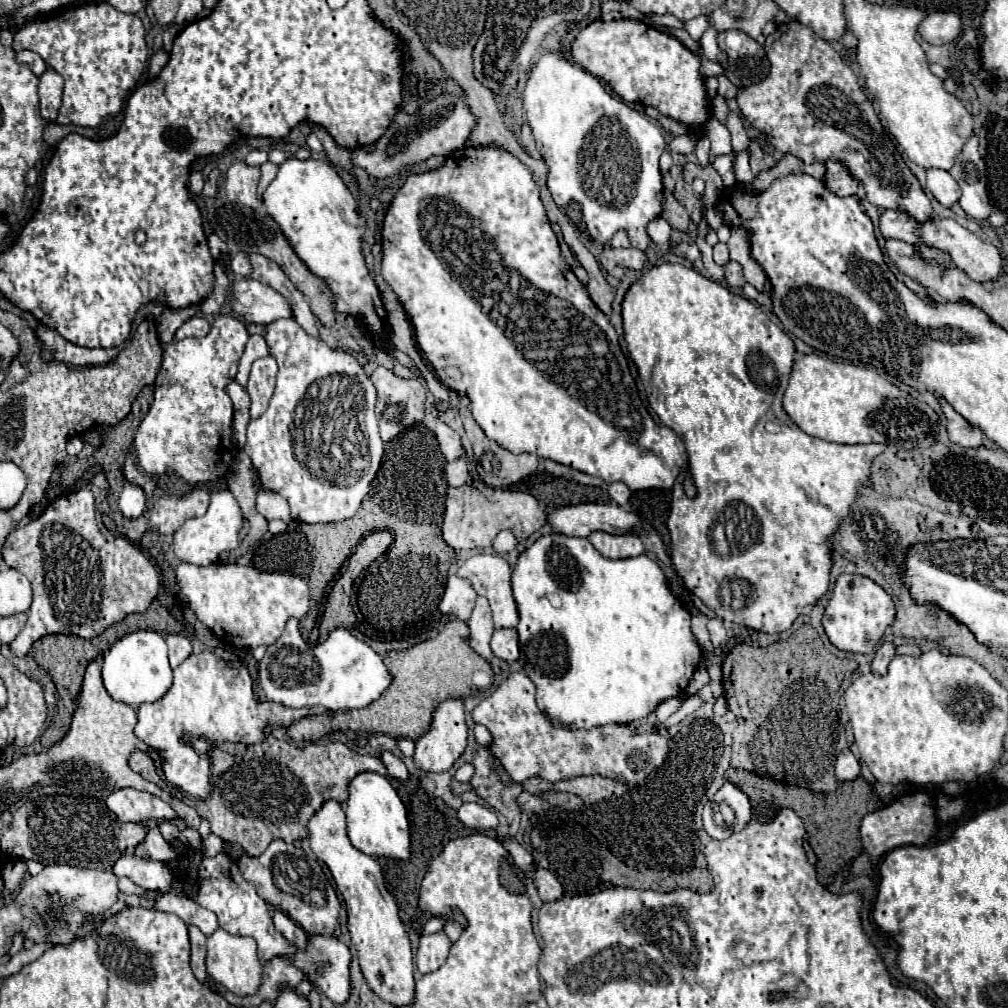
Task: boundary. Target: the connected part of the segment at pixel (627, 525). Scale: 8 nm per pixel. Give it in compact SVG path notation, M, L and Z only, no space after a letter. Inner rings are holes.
M579 503L555 507L547 515L555 533L569 537L587 537L593 531L627 533L639 523L635 513L623 511L617 503Z

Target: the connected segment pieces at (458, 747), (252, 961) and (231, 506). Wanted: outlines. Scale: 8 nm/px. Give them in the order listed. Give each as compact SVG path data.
M445 699L439 703L439 707L433 711L431 727L429 731L417 739L415 743L415 755L413 761L423 771L443 773L453 767L453 763L461 757L461 753L467 747L467 723L465 723L465 705L461 699Z
M217 929L207 939L207 971L209 975L225 985L235 995L255 995L261 987L263 979L263 965L257 957L257 943L251 937L237 937L229 935L223 929Z
M221 489L221 491L213 491L211 493L211 503L205 515L201 517L193 517L187 519L173 535L173 551L177 555L177 559L193 563L193 565L211 565L217 561L217 555L223 551L233 551L239 547L241 539L239 539L239 531L243 527L245 519L243 513L239 509L237 499L233 497L233 493L229 489Z

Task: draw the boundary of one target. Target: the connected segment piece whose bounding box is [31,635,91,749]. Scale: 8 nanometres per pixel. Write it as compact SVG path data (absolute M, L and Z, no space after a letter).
M45 635L33 643L31 655L39 663L39 667L43 667L53 677L53 683L59 693L57 713L53 715L53 723L41 735L41 745L47 749L47 747L59 743L63 739L63 735L69 731L69 723L71 723L73 711L77 707L75 701L77 701L79 689L83 683L83 673L85 673L87 663L91 661L91 657L81 657L81 637L77 637L77 635Z

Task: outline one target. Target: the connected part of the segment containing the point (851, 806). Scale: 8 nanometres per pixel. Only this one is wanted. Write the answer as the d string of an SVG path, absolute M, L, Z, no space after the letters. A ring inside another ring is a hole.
M733 767L727 769L725 779L741 787L741 791L745 791L757 818L772 819L781 809L789 808L803 819L809 835L809 845L817 855L817 875L819 875L817 879L821 885L831 883L833 873L863 851L859 837L859 823L867 813L879 809L879 797L863 777L839 783L839 787L833 793L815 793L797 785L783 787L783 783Z

